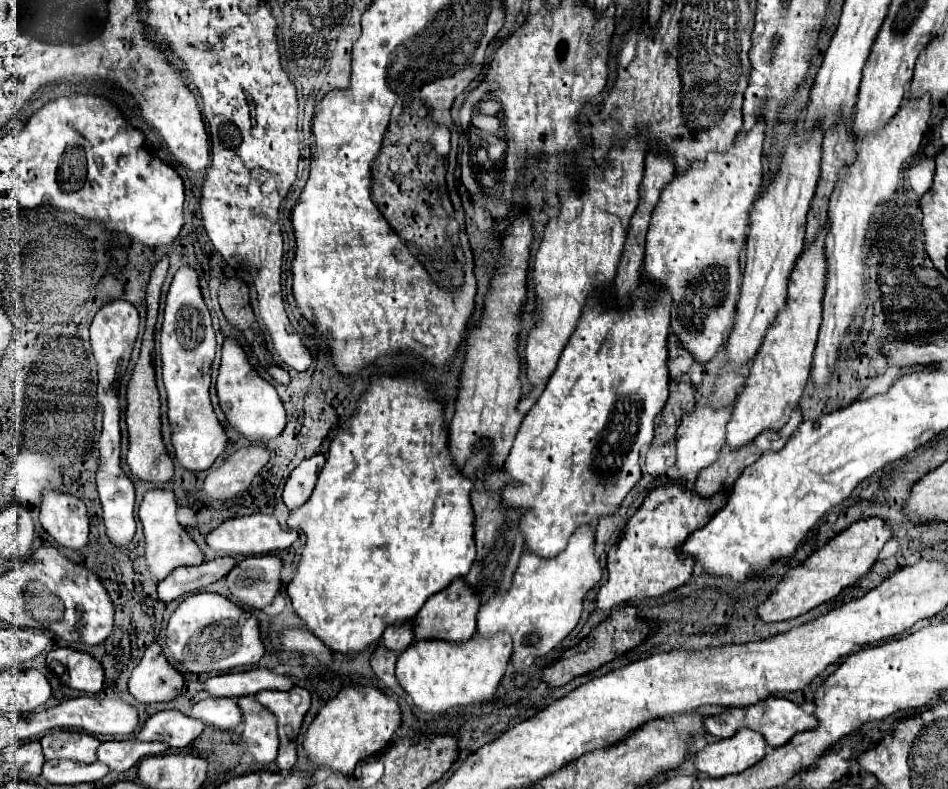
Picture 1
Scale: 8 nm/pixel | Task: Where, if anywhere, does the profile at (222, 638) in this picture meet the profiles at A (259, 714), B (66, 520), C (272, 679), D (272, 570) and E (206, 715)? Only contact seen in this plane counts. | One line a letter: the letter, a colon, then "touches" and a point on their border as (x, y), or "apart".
A: apart
B: apart
C: touches (229, 671)
D: touches (242, 605)
E: apart

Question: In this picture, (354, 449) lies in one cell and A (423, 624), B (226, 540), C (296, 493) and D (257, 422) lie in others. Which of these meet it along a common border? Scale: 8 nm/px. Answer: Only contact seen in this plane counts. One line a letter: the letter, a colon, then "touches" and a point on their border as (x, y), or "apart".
A: touches (436, 593)
B: touches (296, 529)
C: touches (314, 485)
D: apart

